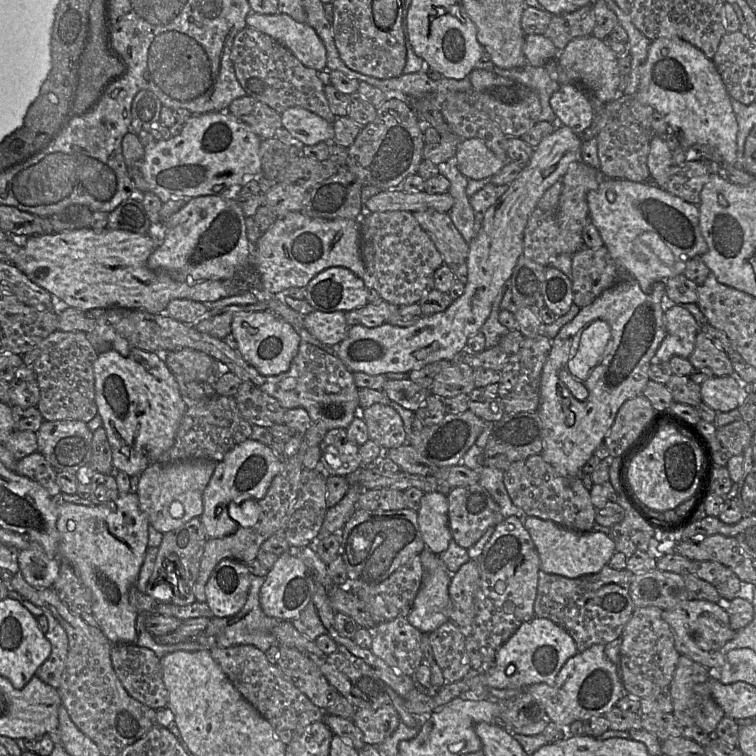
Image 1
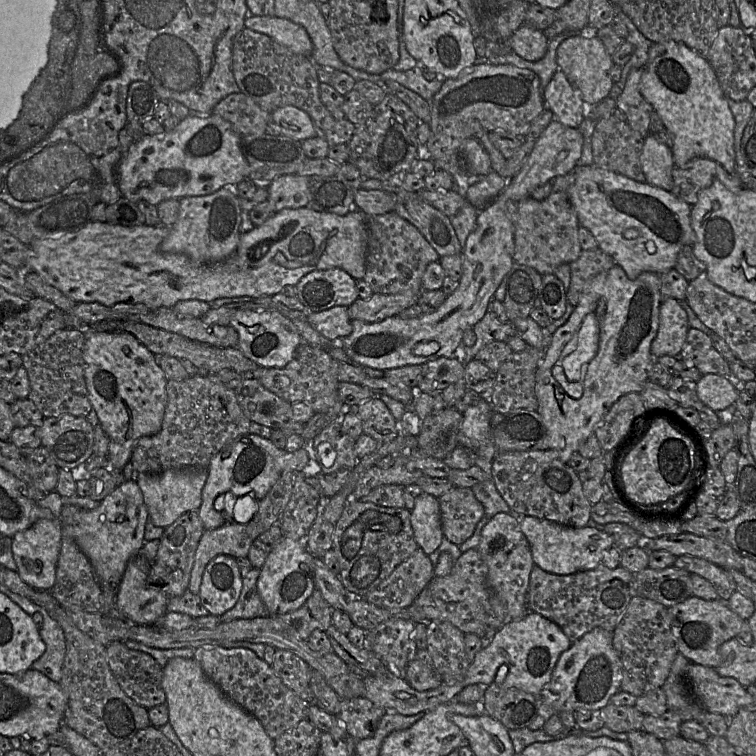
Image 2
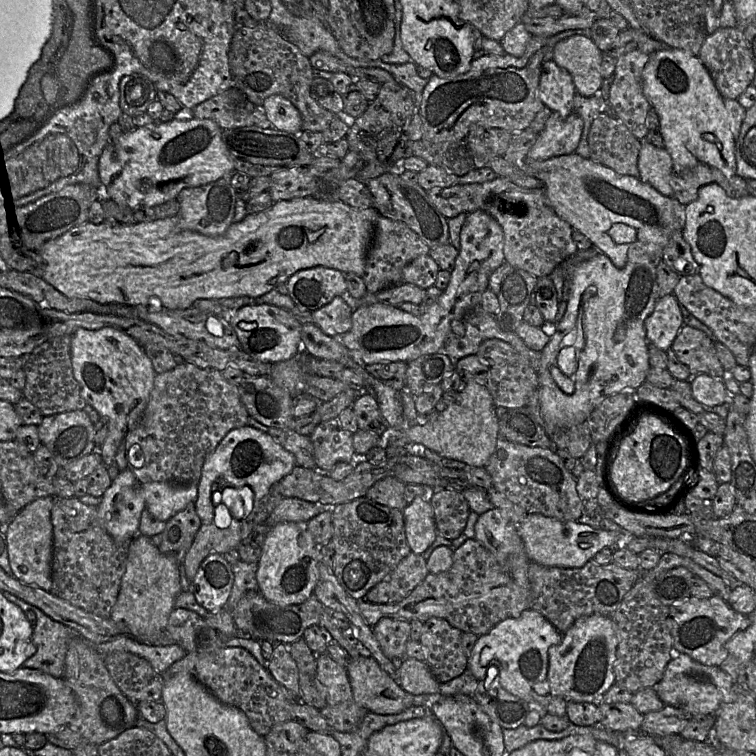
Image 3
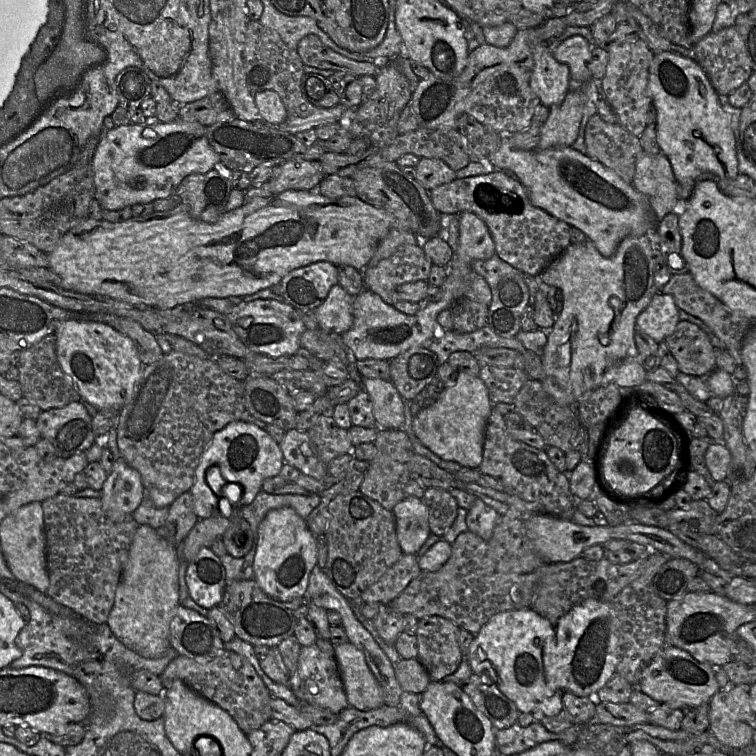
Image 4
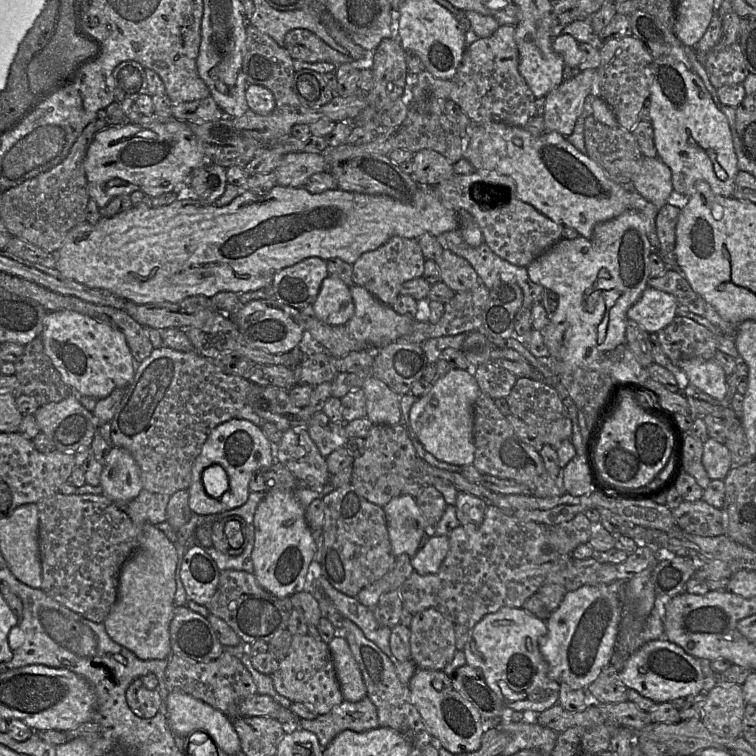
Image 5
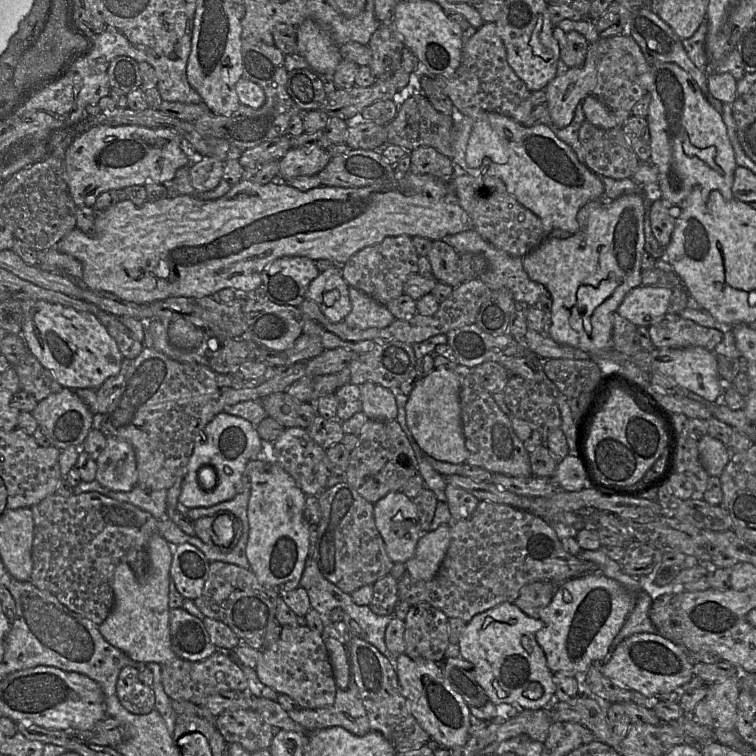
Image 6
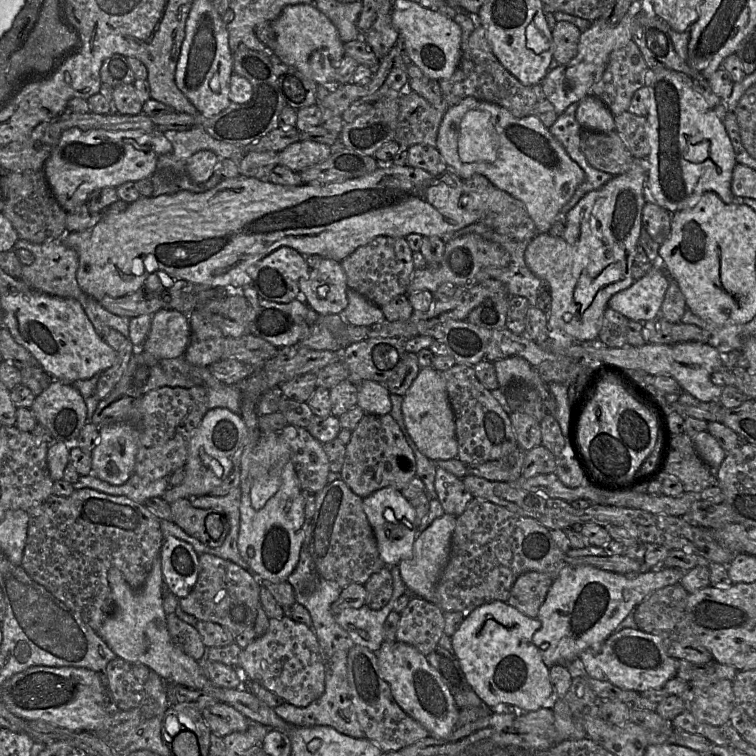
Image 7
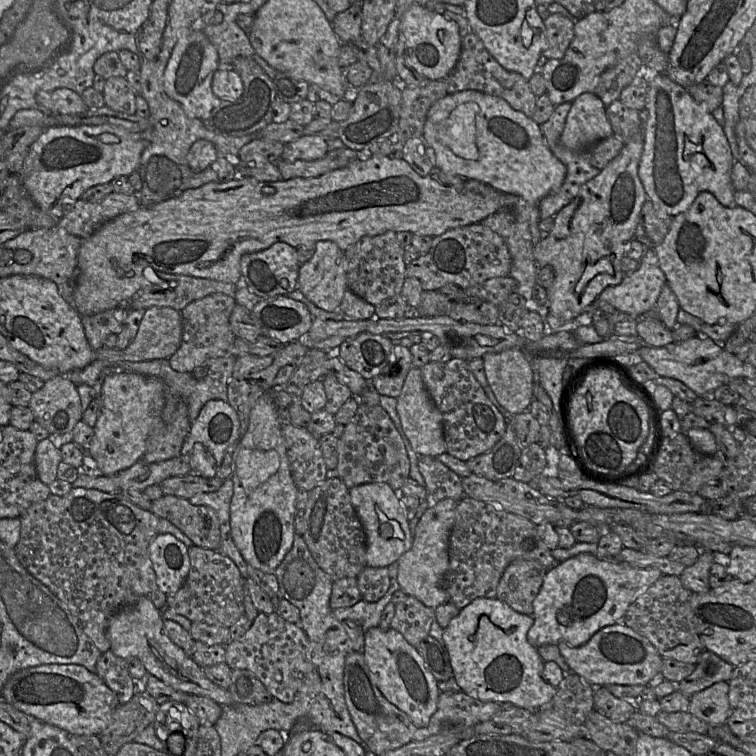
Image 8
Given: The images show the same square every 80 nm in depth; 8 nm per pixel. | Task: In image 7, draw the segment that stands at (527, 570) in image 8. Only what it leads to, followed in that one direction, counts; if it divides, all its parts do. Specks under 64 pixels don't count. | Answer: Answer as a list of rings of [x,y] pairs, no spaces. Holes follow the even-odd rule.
[[[523,573],[515,580],[506,603],[530,618],[537,618],[552,582],[553,578],[544,573]]]

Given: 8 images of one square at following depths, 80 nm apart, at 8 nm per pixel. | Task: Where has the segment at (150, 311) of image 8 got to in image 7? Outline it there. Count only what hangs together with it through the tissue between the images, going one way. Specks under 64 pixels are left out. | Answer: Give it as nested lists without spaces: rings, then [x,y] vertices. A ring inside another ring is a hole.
[[[160,309],[152,315],[151,325],[142,351],[158,358],[182,356],[190,341],[190,324],[185,313]]]

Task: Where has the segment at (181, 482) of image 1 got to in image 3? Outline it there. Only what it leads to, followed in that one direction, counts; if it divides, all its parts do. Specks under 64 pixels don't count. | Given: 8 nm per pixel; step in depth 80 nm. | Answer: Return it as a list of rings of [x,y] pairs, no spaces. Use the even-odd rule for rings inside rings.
[[[147,482],[141,484],[146,508],[158,520],[167,522],[190,502],[195,502],[198,484]]]

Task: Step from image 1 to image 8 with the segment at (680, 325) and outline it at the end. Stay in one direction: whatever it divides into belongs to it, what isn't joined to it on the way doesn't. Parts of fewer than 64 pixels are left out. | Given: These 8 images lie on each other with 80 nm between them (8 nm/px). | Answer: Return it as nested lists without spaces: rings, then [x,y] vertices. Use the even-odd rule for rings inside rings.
[[[646,249],[638,269],[625,273],[619,284],[606,287],[598,299],[608,302],[619,312],[642,318],[654,311],[665,284],[665,274],[658,265],[656,252]]]

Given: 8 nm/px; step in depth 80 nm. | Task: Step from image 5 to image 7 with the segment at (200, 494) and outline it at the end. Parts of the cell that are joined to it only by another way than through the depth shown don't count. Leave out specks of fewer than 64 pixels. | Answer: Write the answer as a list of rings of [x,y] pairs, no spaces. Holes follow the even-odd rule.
[[[221,407],[209,409],[190,439],[184,466],[185,476],[181,484],[169,487],[160,498],[170,504],[178,499],[210,495],[233,470],[232,457],[239,451],[246,437],[247,427],[239,414]]]

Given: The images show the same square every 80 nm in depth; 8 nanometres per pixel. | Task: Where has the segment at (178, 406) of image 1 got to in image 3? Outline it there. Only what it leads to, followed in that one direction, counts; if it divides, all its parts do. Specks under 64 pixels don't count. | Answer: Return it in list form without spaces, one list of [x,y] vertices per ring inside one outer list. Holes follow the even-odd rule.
[[[104,327],[98,330],[78,328],[71,335],[71,364],[81,395],[108,422],[108,435],[102,446],[96,448],[105,466],[115,464],[115,455],[126,433],[140,420],[154,386],[156,371],[143,347],[124,331]]]

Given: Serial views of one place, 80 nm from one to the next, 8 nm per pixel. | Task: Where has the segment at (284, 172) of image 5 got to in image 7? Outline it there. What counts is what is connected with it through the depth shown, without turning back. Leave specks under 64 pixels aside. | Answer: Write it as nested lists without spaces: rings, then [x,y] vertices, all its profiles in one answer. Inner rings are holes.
[[[298,141],[279,153],[279,164],[293,172],[301,172],[319,164],[331,155],[330,147],[314,141]]]

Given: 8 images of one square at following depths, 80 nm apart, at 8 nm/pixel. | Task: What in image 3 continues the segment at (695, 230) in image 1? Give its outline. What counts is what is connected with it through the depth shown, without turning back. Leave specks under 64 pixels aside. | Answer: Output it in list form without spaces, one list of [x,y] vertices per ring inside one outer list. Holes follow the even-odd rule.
[[[576,152],[553,157],[541,162],[527,163],[527,158],[526,158],[524,163],[524,169],[522,170],[524,170],[526,173],[533,175],[534,177],[536,177],[542,182],[542,188],[545,192],[547,201],[549,205],[552,207],[552,209],[554,210],[554,212],[561,219],[569,223],[573,229],[579,230],[586,237],[588,237],[592,243],[592,246],[595,247],[598,251],[602,252],[604,255],[606,255],[617,268],[623,268],[626,265],[628,260],[629,250],[637,250],[639,252],[642,252],[643,254],[645,254],[655,262],[660,261],[662,259],[662,251],[666,246],[670,235],[672,234],[673,231],[677,229],[682,230],[682,227],[684,225],[685,206],[679,203],[674,197],[664,196],[660,192],[658,192],[655,188],[653,188],[651,185],[642,182],[639,178],[632,177],[629,175],[618,174],[613,169],[606,167],[602,164],[599,164],[591,160],[590,158],[588,159],[583,158],[580,155],[578,155]]]

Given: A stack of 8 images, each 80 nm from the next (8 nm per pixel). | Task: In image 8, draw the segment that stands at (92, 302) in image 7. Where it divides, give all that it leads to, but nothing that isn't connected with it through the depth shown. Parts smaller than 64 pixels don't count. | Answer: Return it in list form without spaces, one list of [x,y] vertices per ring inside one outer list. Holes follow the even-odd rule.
[[[117,307],[97,314],[82,316],[82,324],[90,347],[99,351],[104,347],[107,336],[119,334],[125,322],[125,308]]]

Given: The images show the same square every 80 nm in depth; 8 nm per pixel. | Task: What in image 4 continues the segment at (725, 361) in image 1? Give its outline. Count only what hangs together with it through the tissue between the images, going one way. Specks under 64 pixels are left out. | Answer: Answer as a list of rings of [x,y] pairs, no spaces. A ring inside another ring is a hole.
[[[680,320],[664,342],[684,375],[706,377],[717,368],[715,347],[696,324]]]

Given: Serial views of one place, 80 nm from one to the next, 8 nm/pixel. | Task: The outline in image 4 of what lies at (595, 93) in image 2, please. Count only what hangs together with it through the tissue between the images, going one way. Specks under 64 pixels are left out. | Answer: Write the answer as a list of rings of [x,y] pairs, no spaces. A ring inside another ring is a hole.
[[[574,35],[560,42],[552,55],[557,61],[568,66],[572,80],[585,83],[591,79],[588,69],[591,48],[585,38]]]

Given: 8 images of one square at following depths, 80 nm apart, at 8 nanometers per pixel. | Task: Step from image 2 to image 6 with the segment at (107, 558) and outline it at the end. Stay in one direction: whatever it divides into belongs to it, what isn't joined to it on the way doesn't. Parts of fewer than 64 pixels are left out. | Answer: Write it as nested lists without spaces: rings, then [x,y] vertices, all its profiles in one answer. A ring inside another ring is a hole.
[[[106,437],[106,446],[96,459],[96,480],[113,491],[130,491],[138,484],[133,446],[116,437]]]

